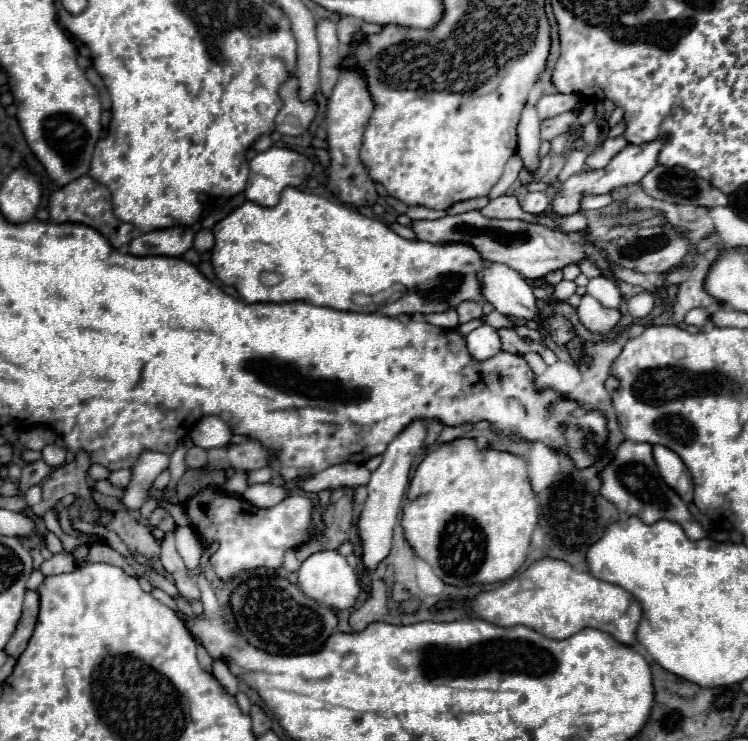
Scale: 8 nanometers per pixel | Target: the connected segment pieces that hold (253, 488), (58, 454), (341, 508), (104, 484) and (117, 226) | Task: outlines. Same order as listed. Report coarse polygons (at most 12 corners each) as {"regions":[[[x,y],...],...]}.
{"regions":[[[271,482],[251,484],[243,498],[257,508],[271,508],[287,488]],[[55,444],[41,450],[45,464],[57,468],[65,462],[65,452]],[[355,488],[333,490],[325,530],[297,548],[301,562],[347,540]],[[107,480],[95,482],[93,488],[101,494],[123,496],[123,488],[111,486]],[[91,176],[51,192],[51,222],[95,228],[113,248],[139,232]]]}

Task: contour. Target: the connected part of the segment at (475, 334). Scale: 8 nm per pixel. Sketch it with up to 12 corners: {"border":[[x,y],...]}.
{"border":[[481,324],[465,338],[479,362],[501,350],[497,330]]}

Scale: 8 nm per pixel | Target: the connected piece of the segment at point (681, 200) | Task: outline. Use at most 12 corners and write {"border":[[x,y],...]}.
{"border":[[655,166],[639,184],[649,196],[705,208],[729,204],[709,180]]}

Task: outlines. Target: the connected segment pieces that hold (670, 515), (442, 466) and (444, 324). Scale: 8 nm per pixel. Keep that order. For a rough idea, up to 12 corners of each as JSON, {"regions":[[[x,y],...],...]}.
{"regions":[[[623,440],[599,472],[601,492],[645,524],[671,520],[709,536],[665,486],[651,444]],[[455,438],[417,466],[407,542],[443,582],[525,562],[521,456]],[[457,310],[433,312],[425,316],[427,322],[439,328],[455,330]]]}

